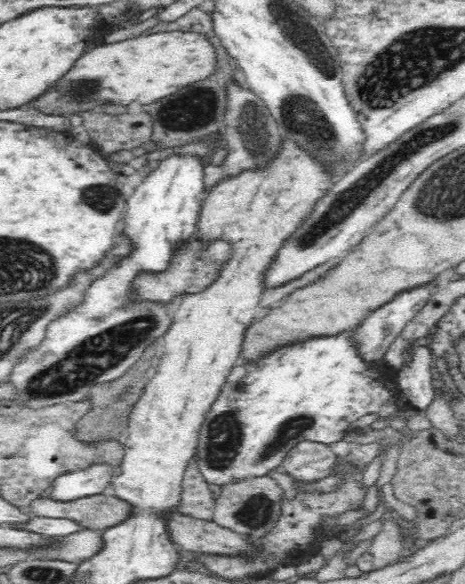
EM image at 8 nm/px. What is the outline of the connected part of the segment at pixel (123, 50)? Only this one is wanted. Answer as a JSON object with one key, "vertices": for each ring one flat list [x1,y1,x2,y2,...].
{"vertices":[[169,31,156,32,149,36,139,36,107,46,93,46,85,50,74,62,71,70,64,74,60,80,43,97,31,102,39,112,44,114,59,114,67,116,73,112,90,111,98,109,103,103,117,103,127,106,134,100,144,105,161,99,167,94,175,94,177,90,191,86,193,82,201,82,219,70,219,58,209,37,197,32]]}

